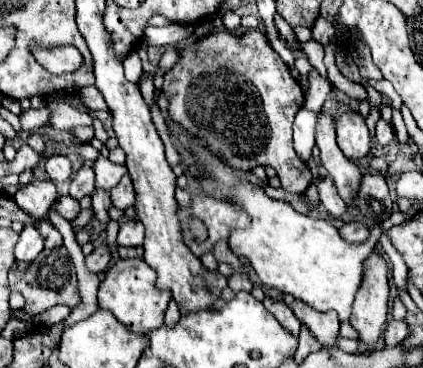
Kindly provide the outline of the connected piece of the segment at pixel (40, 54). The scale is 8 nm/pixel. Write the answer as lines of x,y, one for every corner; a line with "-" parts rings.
35,48
35,58
53,74
75,72
81,66
81,54
77,48

